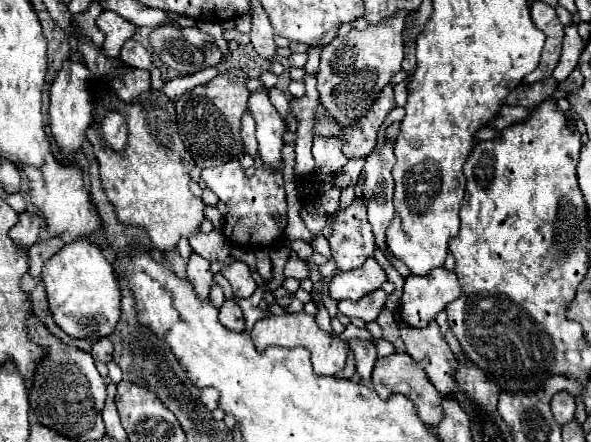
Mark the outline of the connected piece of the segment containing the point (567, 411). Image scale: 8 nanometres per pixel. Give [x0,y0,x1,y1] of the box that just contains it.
[551,390,575,424]

